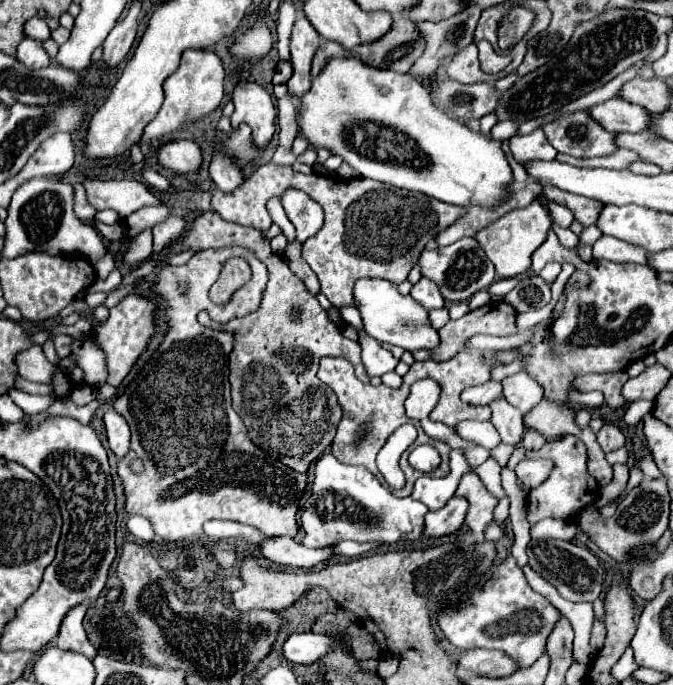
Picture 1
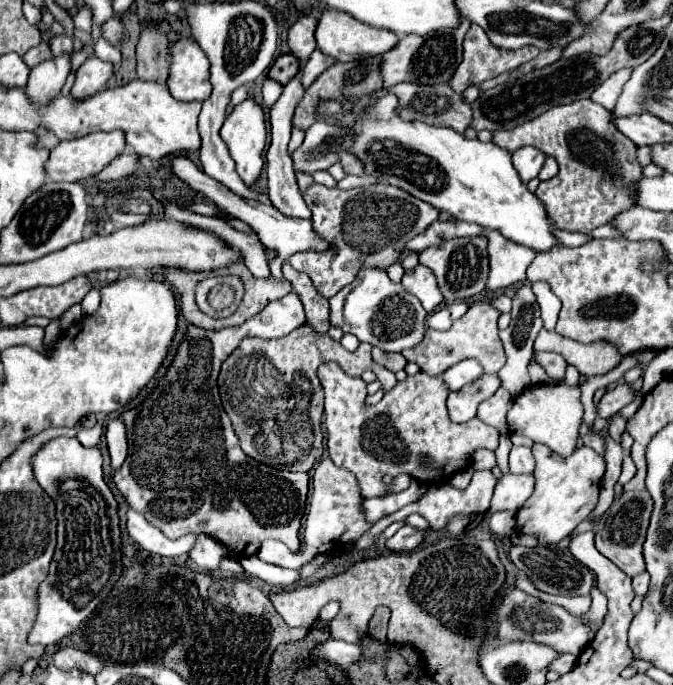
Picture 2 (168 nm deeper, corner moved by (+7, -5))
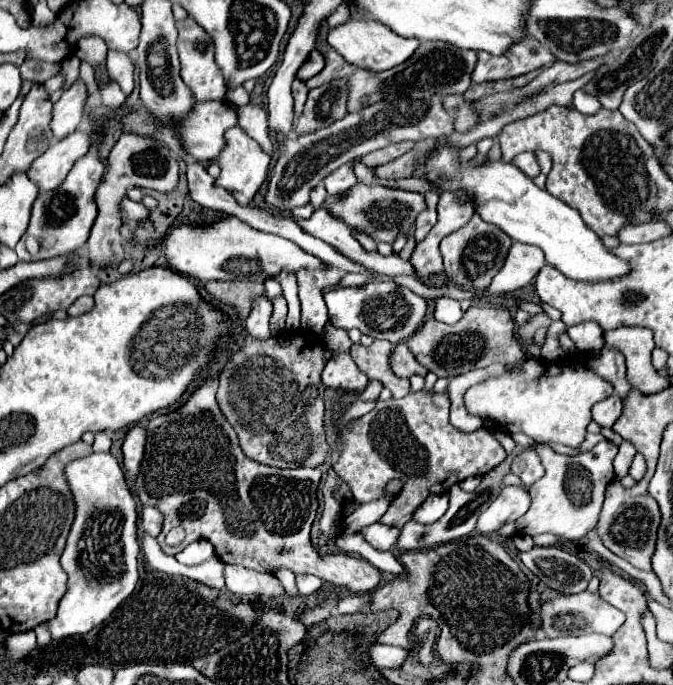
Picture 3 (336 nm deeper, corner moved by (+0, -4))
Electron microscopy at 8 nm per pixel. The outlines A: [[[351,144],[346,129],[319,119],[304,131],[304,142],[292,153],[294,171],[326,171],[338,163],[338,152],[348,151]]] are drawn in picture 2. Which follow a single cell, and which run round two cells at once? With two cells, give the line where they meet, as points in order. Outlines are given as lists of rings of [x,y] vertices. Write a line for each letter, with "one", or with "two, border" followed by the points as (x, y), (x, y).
A: one

